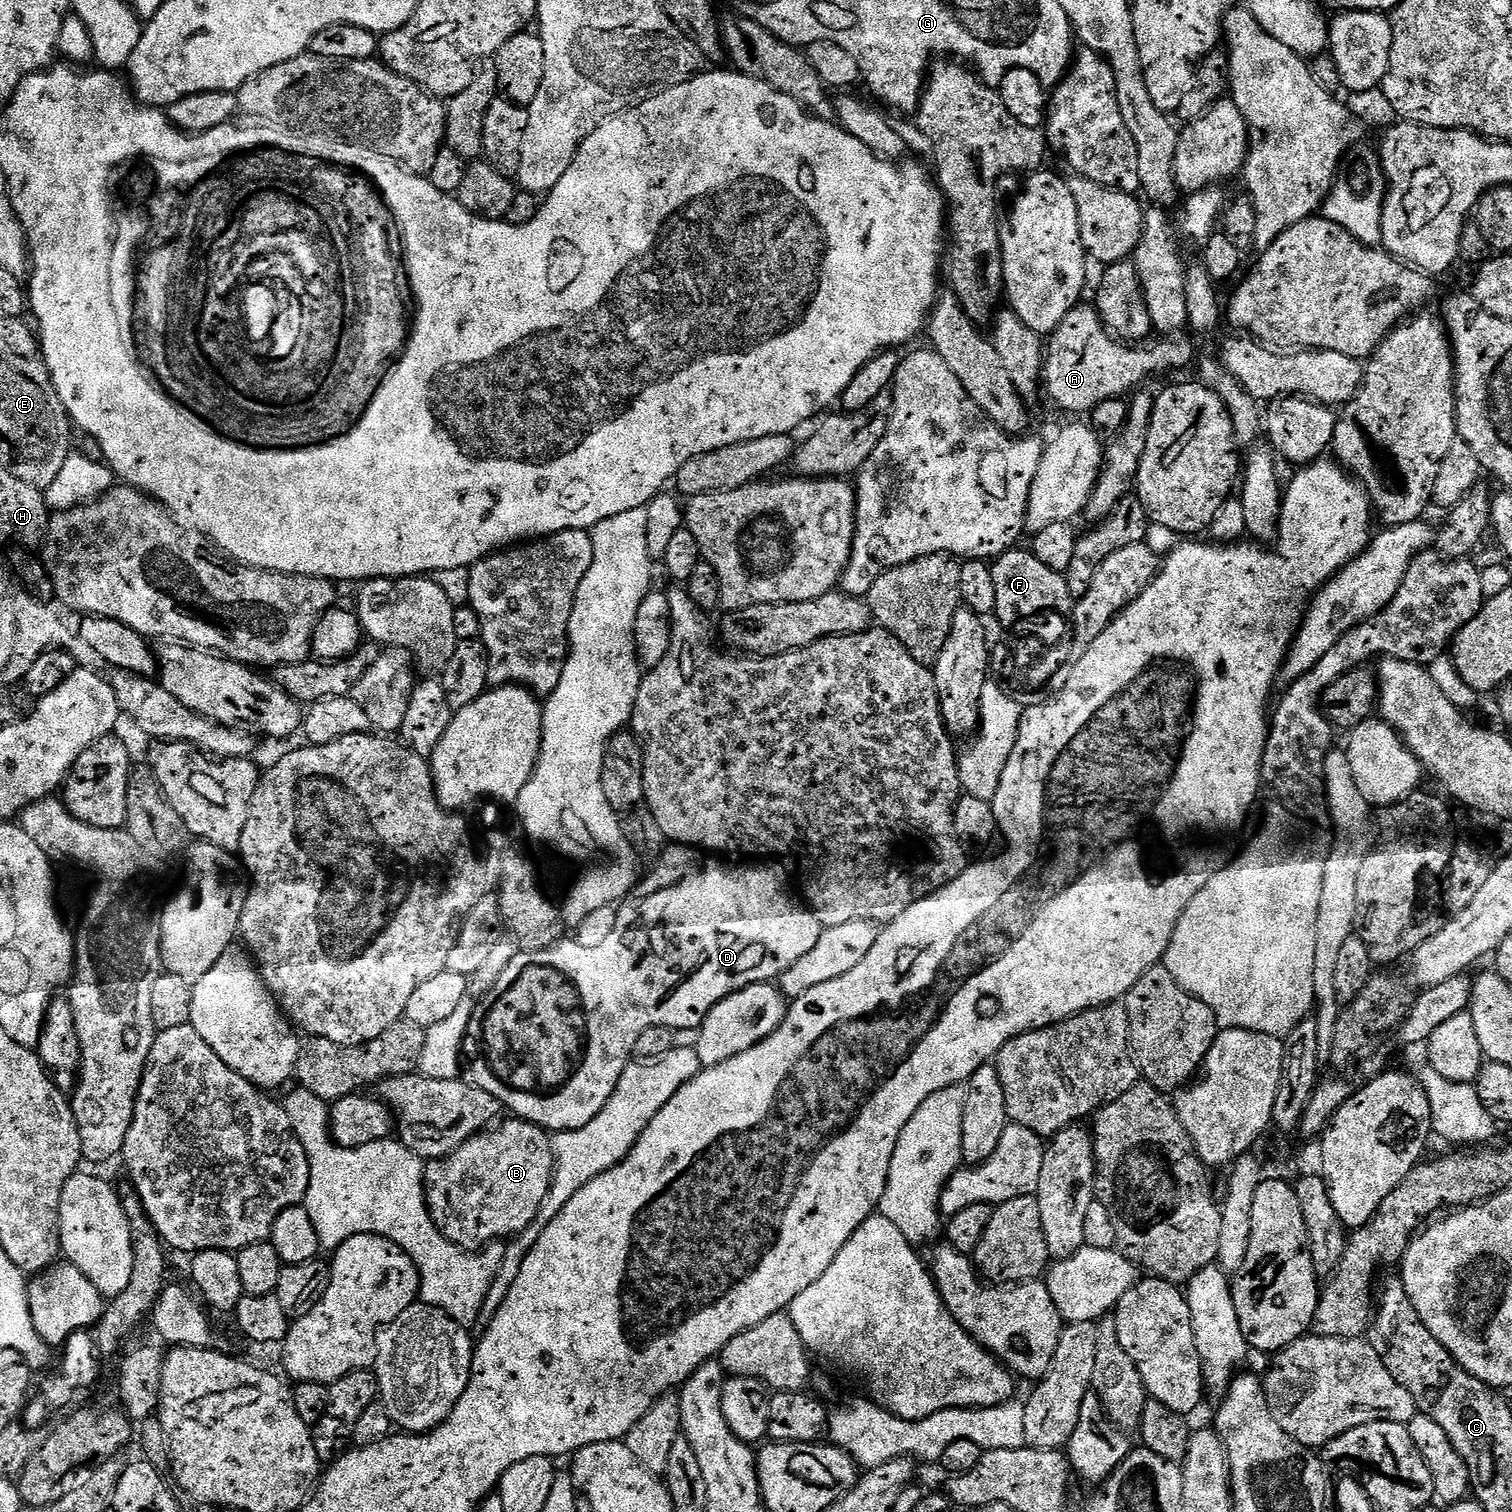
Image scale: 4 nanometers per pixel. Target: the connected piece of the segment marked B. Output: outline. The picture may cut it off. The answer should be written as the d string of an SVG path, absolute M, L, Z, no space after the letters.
M508 1118L505 1124L499 1124L472 1136L448 1156L427 1161L424 1170L424 1195L428 1197L428 1212L444 1236L468 1252L479 1252L493 1242L507 1241L527 1230L546 1202L552 1175L556 1172L552 1136L545 1129L519 1118Z

